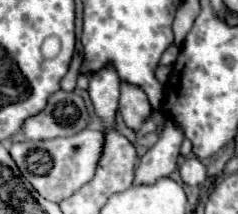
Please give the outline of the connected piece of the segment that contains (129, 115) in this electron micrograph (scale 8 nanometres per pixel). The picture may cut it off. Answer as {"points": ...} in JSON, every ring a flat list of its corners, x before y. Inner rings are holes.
{"points":[[121,82,121,98,119,98,119,112,127,126,139,130,139,126,147,120,151,112,151,104,145,92,129,82]]}

